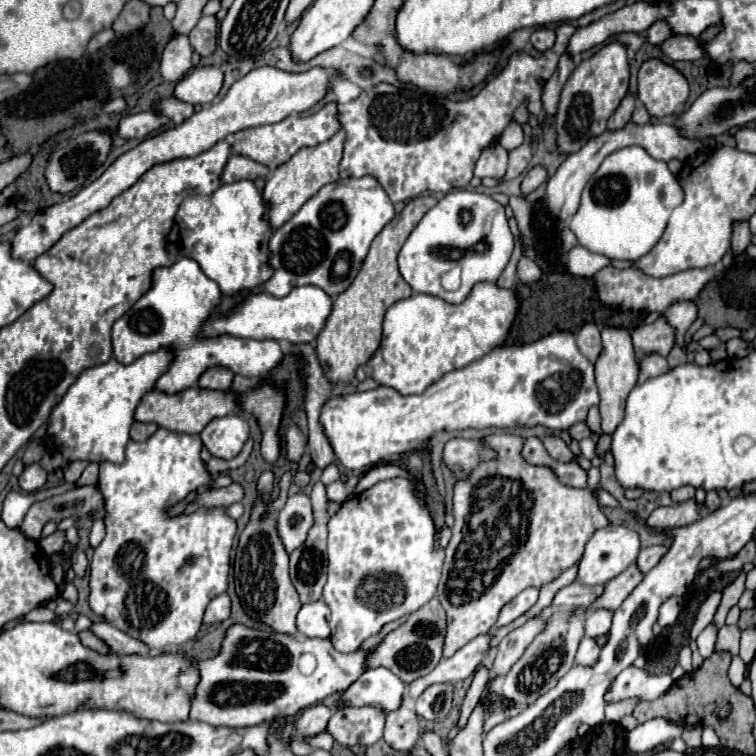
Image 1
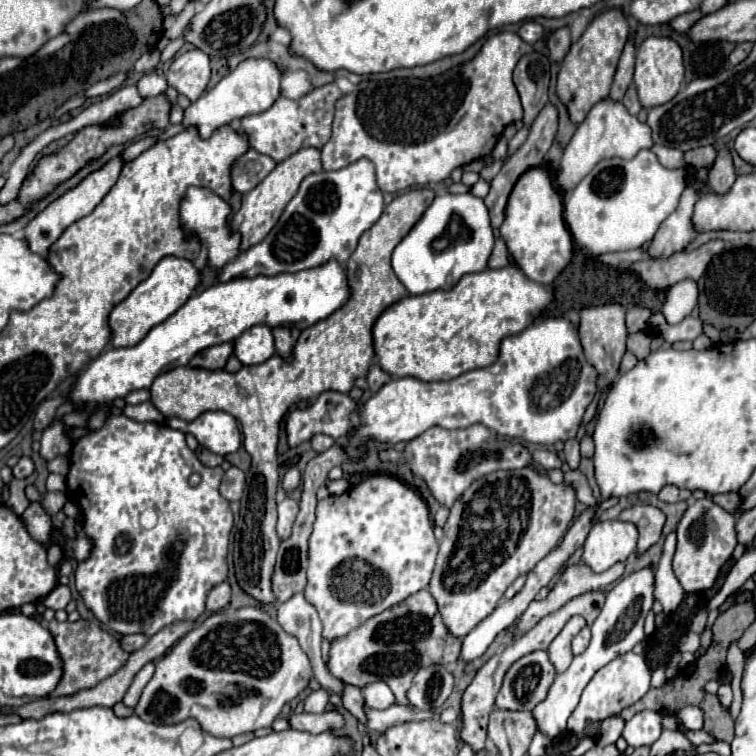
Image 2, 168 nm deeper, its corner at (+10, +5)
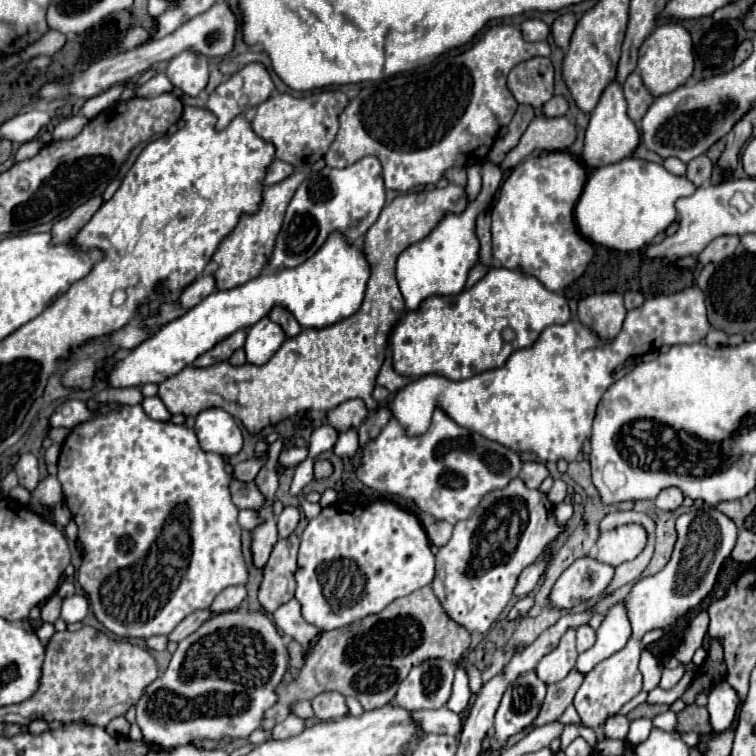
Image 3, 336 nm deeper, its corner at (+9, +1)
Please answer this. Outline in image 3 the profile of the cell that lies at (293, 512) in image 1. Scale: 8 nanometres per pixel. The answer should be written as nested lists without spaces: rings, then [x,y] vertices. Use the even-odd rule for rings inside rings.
[[[285,507],[279,515],[279,537],[289,537],[299,525],[299,509],[297,507]]]

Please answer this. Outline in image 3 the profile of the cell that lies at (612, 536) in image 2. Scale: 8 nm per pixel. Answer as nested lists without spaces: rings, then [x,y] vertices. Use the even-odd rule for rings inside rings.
[[[621,525],[617,529],[605,531],[597,539],[599,555],[597,559],[603,563],[609,563],[611,567],[617,567],[625,561],[635,559],[647,545],[647,531],[643,525]]]

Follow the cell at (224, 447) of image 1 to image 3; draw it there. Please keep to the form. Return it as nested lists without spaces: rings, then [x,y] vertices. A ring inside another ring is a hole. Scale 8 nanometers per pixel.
[[[205,409],[195,417],[195,433],[203,451],[231,457],[241,451],[243,435],[235,419],[223,409]]]

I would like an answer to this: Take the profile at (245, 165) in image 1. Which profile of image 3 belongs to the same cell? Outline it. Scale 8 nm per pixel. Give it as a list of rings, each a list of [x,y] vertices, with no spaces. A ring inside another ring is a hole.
[[[275,159],[275,161],[271,163],[271,167],[269,167],[269,171],[267,171],[267,177],[265,177],[263,185],[265,185],[265,187],[275,185],[275,183],[291,177],[293,173],[295,173],[295,167],[293,167],[291,163],[285,163],[285,161],[277,161],[277,159]]]

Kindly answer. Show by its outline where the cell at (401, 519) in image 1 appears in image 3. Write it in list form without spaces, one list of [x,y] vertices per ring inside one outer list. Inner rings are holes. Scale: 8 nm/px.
[[[375,501],[367,507],[335,503],[325,507],[315,519],[307,523],[301,533],[297,559],[297,591],[295,599],[301,603],[303,619],[321,631],[347,627],[357,619],[383,611],[391,601],[429,585],[435,577],[435,555],[431,553],[425,529],[415,515],[399,509],[387,501]]]

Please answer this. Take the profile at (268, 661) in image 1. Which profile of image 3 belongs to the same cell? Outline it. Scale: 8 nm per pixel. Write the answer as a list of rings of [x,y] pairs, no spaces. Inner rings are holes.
[[[229,611],[211,617],[179,643],[167,671],[155,679],[139,699],[137,725],[143,739],[151,747],[175,747],[187,745],[195,739],[221,741],[223,737],[249,737],[261,727],[263,713],[277,701],[275,689],[281,683],[287,665],[287,645],[265,613]]]

